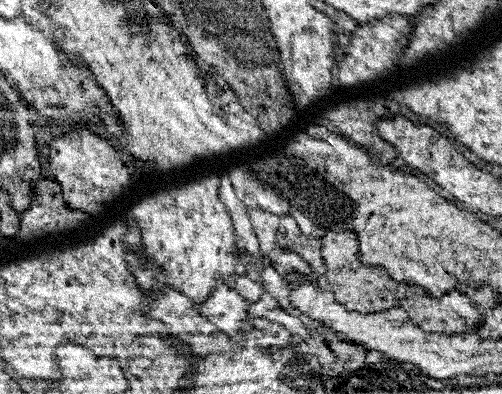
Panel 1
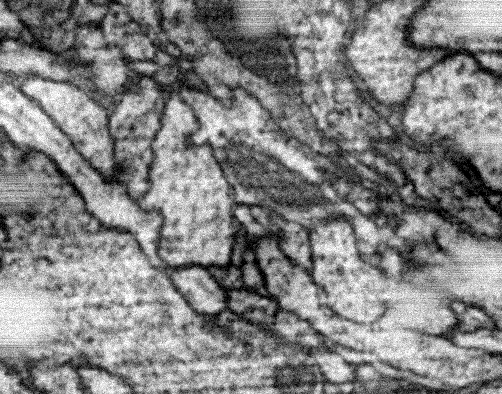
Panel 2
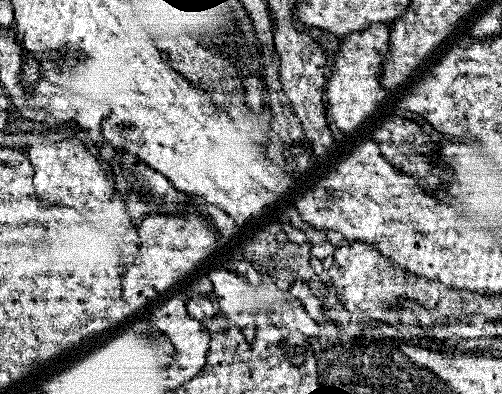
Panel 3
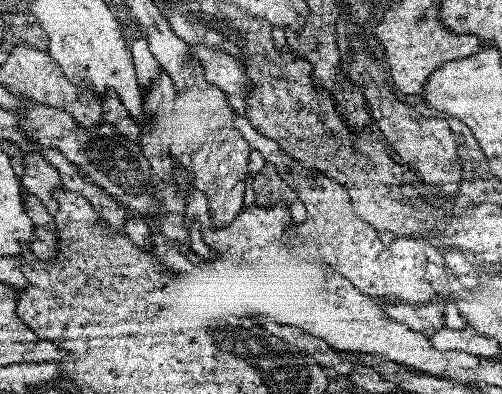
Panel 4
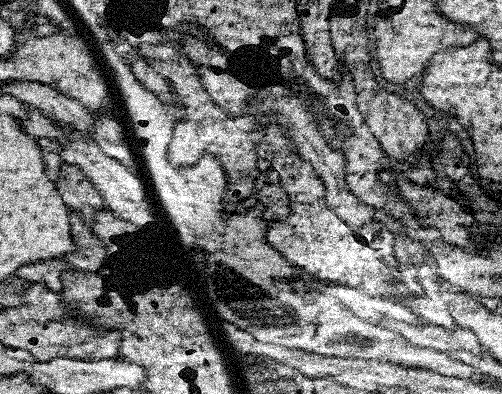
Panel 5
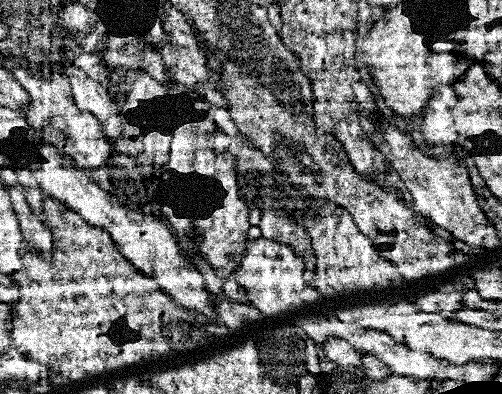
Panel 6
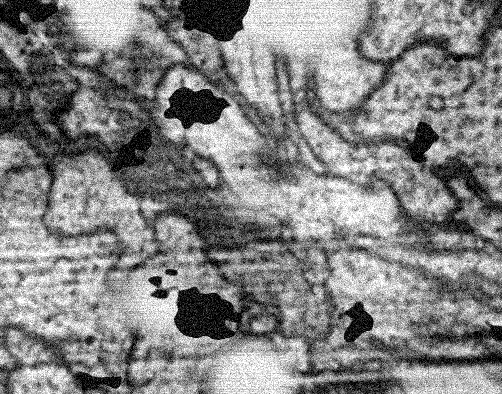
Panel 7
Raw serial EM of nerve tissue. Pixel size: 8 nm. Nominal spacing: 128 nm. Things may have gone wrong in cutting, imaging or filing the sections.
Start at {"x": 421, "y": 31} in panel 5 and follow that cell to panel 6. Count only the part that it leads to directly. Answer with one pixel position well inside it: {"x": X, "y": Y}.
{"x": 397, "y": 56}

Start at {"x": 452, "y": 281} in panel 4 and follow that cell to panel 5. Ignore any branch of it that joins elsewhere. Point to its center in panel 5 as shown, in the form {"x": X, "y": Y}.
{"x": 409, "y": 255}

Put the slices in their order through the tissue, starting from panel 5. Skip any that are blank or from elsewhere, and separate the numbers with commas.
5, 4, 6, 2, 1, 3, 7

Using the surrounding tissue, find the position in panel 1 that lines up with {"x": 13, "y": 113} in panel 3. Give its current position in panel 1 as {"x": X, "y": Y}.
{"x": 41, "y": 131}

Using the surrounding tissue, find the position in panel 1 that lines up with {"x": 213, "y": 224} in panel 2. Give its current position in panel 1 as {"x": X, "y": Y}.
{"x": 213, "y": 211}

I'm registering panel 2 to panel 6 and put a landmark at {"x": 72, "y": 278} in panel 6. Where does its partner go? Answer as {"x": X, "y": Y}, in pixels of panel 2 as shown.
{"x": 65, "y": 257}

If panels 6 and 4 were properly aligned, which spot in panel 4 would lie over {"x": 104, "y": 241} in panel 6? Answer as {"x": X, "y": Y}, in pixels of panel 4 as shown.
{"x": 97, "y": 221}

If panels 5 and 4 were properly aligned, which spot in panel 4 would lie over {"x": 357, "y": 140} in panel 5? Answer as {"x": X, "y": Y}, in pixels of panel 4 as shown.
{"x": 376, "y": 142}

